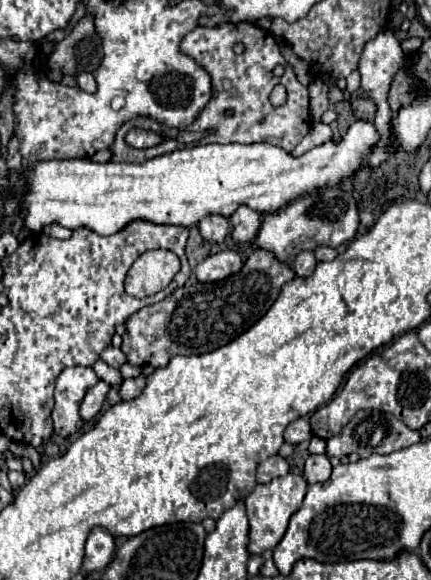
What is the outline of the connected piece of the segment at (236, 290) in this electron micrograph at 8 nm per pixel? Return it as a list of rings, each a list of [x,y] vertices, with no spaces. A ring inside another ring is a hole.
[[[256,248],[236,274],[220,282],[196,282],[178,288],[162,302],[134,312],[126,322],[122,352],[128,356],[130,364],[154,368],[164,368],[168,360],[178,354],[212,352],[256,324],[276,302],[280,288],[294,276],[292,266],[280,262],[272,252]]]

